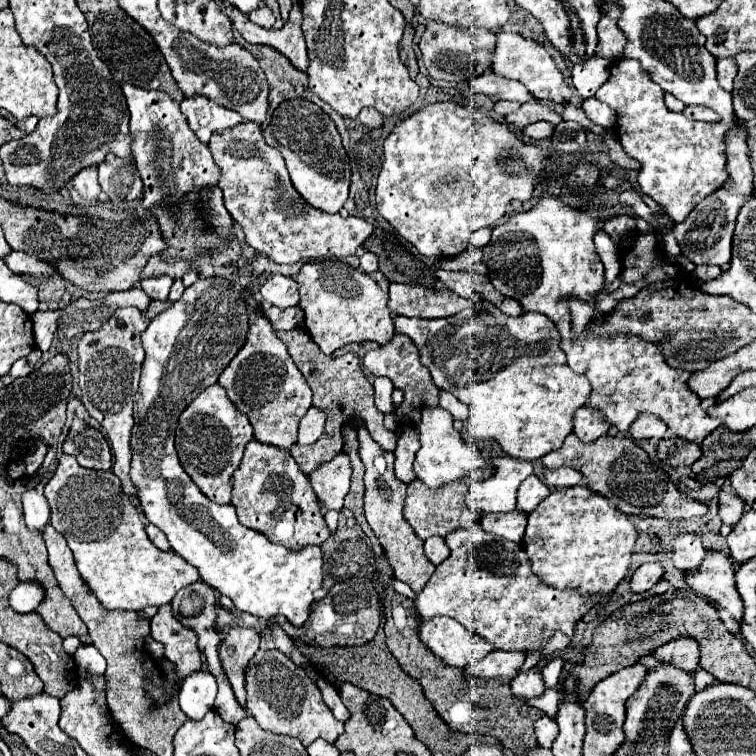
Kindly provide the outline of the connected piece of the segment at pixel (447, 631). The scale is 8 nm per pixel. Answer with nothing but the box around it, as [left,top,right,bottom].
[418,615,494,667]

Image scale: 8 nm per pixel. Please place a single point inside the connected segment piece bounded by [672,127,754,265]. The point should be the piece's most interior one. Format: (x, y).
(705, 236)

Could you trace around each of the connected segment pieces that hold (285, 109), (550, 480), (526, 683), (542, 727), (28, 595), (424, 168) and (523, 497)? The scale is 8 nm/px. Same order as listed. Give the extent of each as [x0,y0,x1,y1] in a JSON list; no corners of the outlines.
[[264,99,350,213],[546,467,584,487],[510,669,544,701],[534,715,558,747],[10,581,44,613],[376,101,548,259],[516,475,550,513]]

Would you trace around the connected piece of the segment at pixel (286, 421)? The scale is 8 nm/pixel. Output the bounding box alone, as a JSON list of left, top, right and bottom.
[218,309,312,449]

